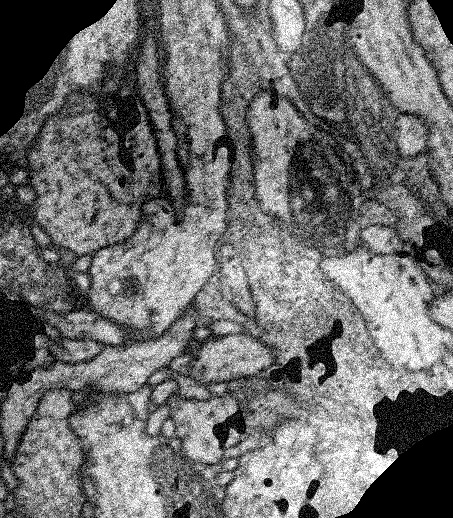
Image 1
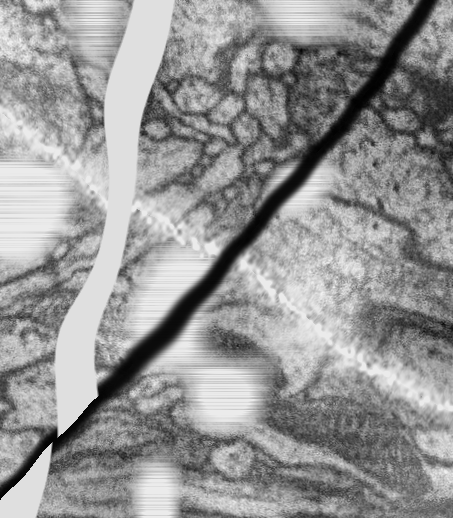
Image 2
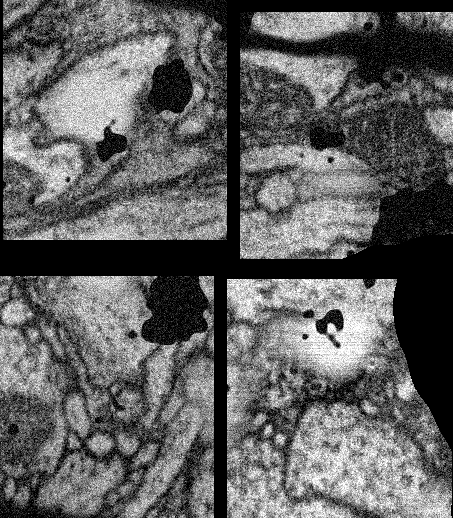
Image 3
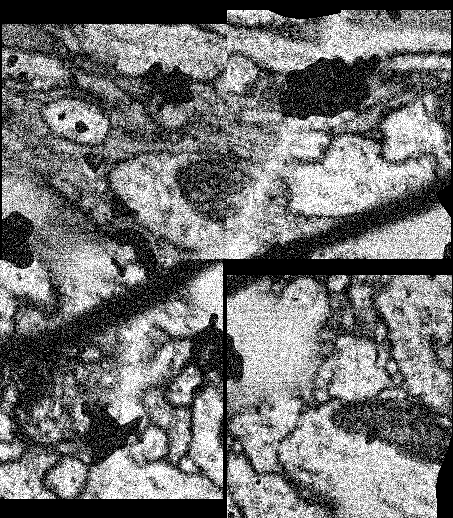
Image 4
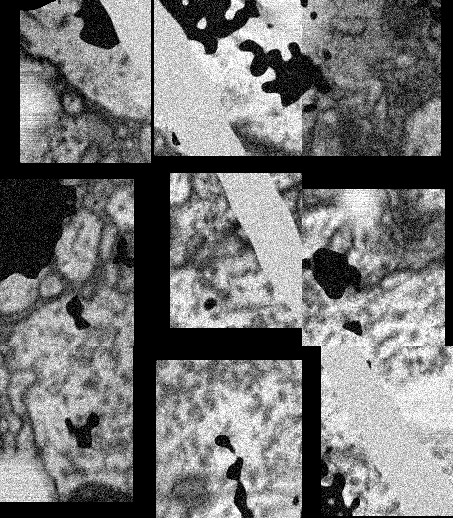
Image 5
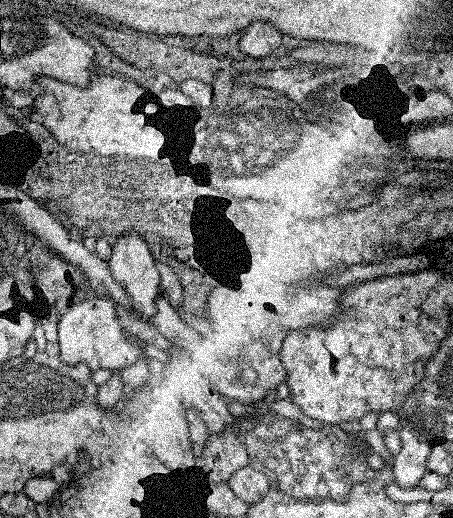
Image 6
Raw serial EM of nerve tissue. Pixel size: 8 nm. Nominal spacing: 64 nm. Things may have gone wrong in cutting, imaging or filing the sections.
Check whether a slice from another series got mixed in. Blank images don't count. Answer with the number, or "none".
5

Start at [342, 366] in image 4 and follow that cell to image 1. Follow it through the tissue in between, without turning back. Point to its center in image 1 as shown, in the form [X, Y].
[207, 428]

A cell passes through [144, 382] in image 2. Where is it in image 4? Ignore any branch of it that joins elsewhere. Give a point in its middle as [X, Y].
[311, 146]

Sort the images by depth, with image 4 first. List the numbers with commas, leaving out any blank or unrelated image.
4, 1, 6, 3, 2

